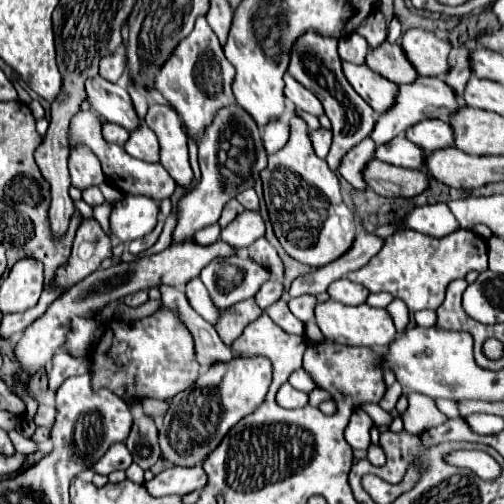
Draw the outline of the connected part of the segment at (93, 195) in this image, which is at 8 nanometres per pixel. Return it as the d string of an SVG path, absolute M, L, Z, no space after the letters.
M95 185L95 187L89 187L89 189L83 189L83 199L93 207L93 205L99 205L103 201L103 195L101 195L101 189Z

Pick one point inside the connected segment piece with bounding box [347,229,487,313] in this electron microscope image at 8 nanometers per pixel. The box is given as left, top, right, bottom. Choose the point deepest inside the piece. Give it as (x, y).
(414, 267)

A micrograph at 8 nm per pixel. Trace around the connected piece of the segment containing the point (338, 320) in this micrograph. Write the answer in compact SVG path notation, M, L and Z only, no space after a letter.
M325 301L325 303L319 303L315 307L315 319L317 319L317 325L321 329L321 333L325 335L325 339L333 341L333 343L341 343L341 345L361 345L361 347L385 347L389 345L395 335L397 335L397 329L389 317L389 313L385 309L375 309L375 307L369 307L367 303L363 305L341 305L337 301Z

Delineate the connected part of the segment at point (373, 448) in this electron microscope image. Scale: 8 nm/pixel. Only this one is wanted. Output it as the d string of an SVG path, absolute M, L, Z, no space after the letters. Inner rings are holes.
M369 445L369 449L367 449L367 459L373 463L373 465L383 465L385 463L385 453L383 453L383 449L379 447L379 445Z

